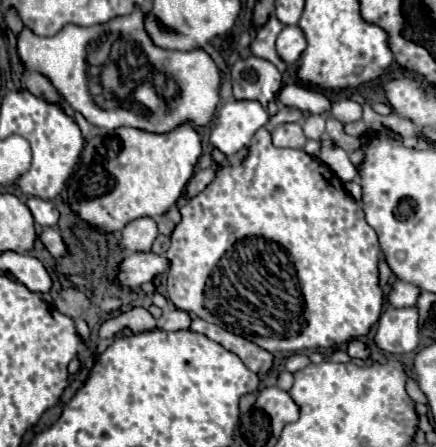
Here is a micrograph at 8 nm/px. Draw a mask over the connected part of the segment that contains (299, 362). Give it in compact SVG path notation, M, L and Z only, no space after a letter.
M296 353L296 355L290 355L290 357L286 357L284 369L286 369L286 371L290 371L290 373L296 373L296 371L304 369L308 363L310 363L310 359L308 359L306 355L302 355L302 353Z

